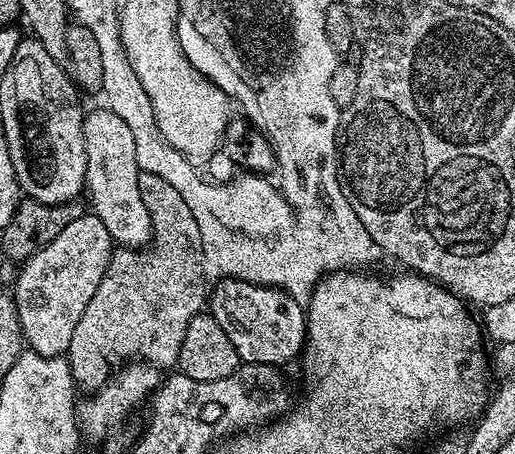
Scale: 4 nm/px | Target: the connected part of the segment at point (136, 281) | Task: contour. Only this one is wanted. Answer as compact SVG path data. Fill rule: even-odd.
M140 171L140 174L139 174L139 176L138 176L138 190L139 190L139 191L140 191L140 193L141 193L141 198L143 198L143 199L144 199L144 203L145 203L145 208L146 208L146 209L147 209L147 211L148 211L148 213L149 213L149 218L150 218L150 224L151 224L151 243L150 243L150 245L149 245L149 246L148 246L148 247L145 247L145 248L141 248L141 249L138 249L138 248L120 248L120 247L116 247L116 248L115 248L115 249L114 249L114 251L112 251L112 254L111 254L111 261L110 261L110 262L109 262L109 266L108 266L108 267L107 267L107 269L106 269L106 270L105 270L105 278L101 278L101 283L99 283L99 284L98 284L98 285L97 285L97 294L93 294L93 298L89 298L89 306L85 306L85 314L81 314L81 322L77 322L77 330L73 330L73 342L69 342L69 346L68 346L68 347L67 347L67 350L66 350L66 353L65 353L65 359L66 359L66 361L67 361L67 364L68 364L68 365L69 365L69 367L71 367L71 372L72 372L72 378L73 378L73 380L74 380L74 383L75 383L75 384L76 384L76 385L78 385L78 387L79 387L79 388L80 388L80 389L82 389L82 388L81 388L81 387L83 387L83 388L87 388L87 389L86 389L86 390L94 390L94 389L96 389L96 388L99 388L99 387L100 387L100 386L101 386L101 385L102 385L102 384L103 384L103 383L104 383L104 382L106 382L106 381L107 381L107 377L108 377L108 376L110 376L110 375L112 375L112 372L113 372L113 369L114 369L114 368L115 368L115 367L116 367L116 364L115 364L115 360L119 360L119 361L118 361L118 362L123 362L123 361L126 361L126 360L127 360L127 359L128 359L128 358L142 358L142 359L143 359L143 360L144 360L144 361L146 361L146 363L149 363L149 364L154 364L154 365L155 365L155 367L156 367L156 368L158 368L158 369L160 369L160 370L166 370L166 368L167 368L167 367L169 367L169 366L170 366L170 364L171 364L171 367L172 367L172 366L175 366L175 365L178 365L178 362L179 362L179 355L180 355L180 354L181 354L181 342L185 342L185 330L189 330L189 322L190 322L190 321L191 321L191 319L192 319L192 318L193 318L193 317L194 317L194 316L197 316L197 315L200 315L200 313L202 313L202 312L203 312L203 311L204 311L204 308L205 308L205 301L206 301L206 300L207 300L207 299L208 299L208 296L209 296L209 288L208 288L208 285L206 285L206 286L205 286L205 285L203 285L203 282L204 282L204 283L205 283L205 275L204 275L204 262L203 262L203 256L202 256L202 248L201 248L201 234L200 234L200 232L199 232L199 228L198 228L198 227L197 227L197 223L196 223L196 221L195 221L195 218L193 218L193 216L191 216L191 212L190 212L190 210L189 210L189 209L188 209L188 207L187 207L187 205L186 205L186 203L185 203L185 202L184 202L184 200L183 200L183 197L182 197L182 196L180 196L180 195L179 195L179 192L177 192L177 190L176 190L176 188L174 188L174 186L171 186L171 184L169 184L169 182L165 182L165 180L163 180L163 179L162 179L162 178L160 178L160 177L159 177L159 176L157 176L157 175L155 175L155 174L153 174L153 173L145 173L145 172L142 172L142 171ZM102 316L112 316L112 318L113 318L113 319L115 319L115 320L119 320L119 321L117 321L117 322L116 322L116 324L115 324L115 325L113 325L113 326L112 326L112 328L111 328L111 324L110 324L110 322L109 322L109 321L107 321L107 320L99 320L99 319L101 319L101 318L102 318Z

